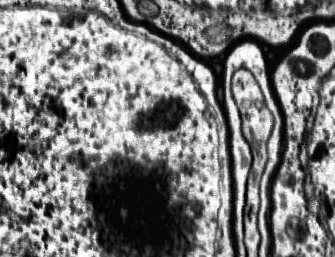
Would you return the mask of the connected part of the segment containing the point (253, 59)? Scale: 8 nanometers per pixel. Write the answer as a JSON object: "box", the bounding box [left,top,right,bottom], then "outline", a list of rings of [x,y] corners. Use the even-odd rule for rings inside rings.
{"box":[226,40,270,86],"outline":[[[244,40],[236,44],[226,54],[226,66],[230,66],[230,70],[226,68],[226,74],[230,74],[230,78],[238,68],[248,68],[256,76],[260,86],[270,86],[270,70],[268,70],[264,52],[260,44],[254,40]]]}

